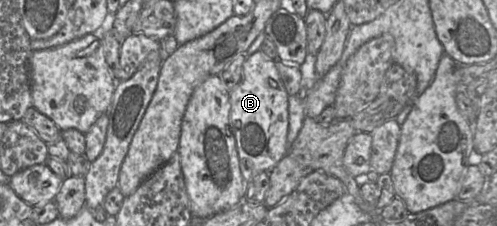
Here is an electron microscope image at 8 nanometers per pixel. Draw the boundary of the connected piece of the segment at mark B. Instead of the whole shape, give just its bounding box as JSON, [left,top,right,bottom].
[230,50,289,182]

